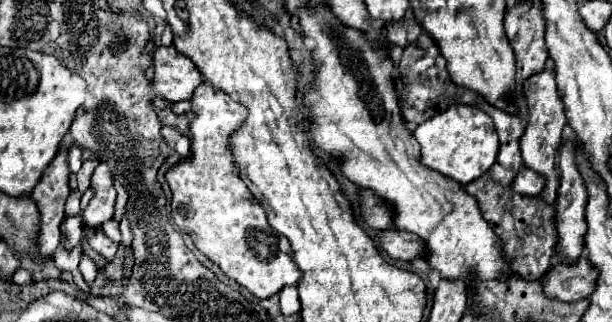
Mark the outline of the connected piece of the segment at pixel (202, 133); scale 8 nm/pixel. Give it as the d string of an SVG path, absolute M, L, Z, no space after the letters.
M204 82L192 96L192 112L190 132L194 154L166 174L166 182L172 190L172 218L176 226L186 232L194 246L230 280L244 286L256 298L270 298L284 286L298 286L302 272L292 260L290 242L270 228L266 212L234 174L230 134L244 124L248 116L246 106Z

